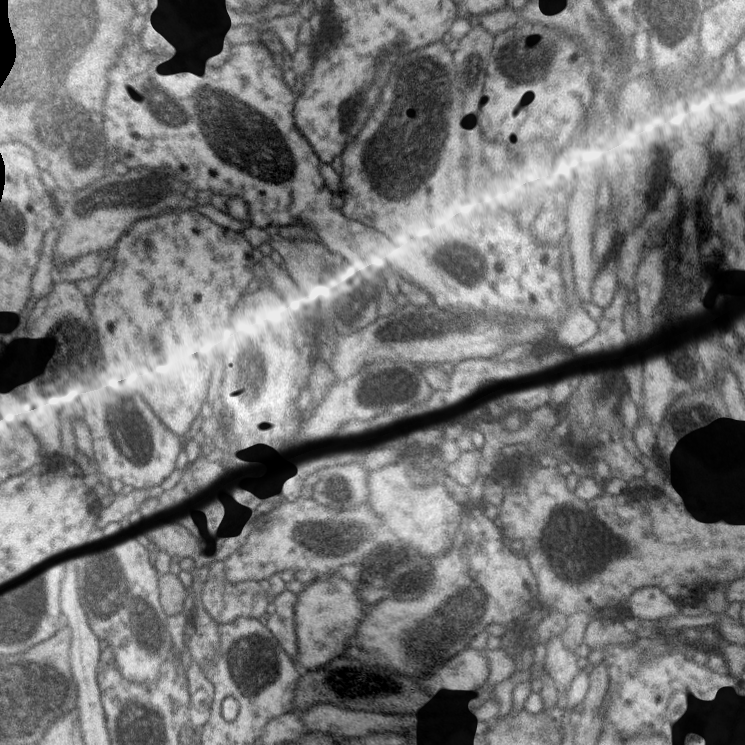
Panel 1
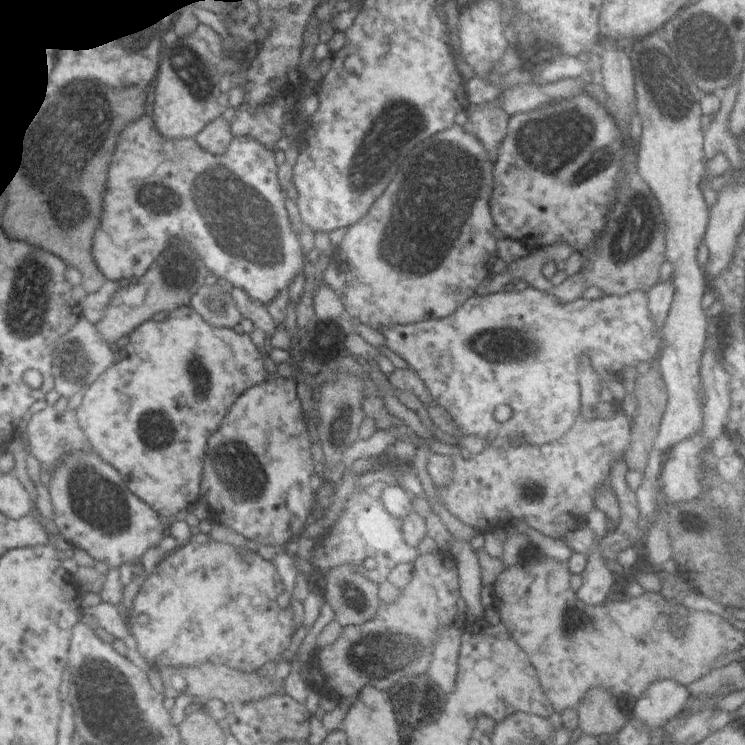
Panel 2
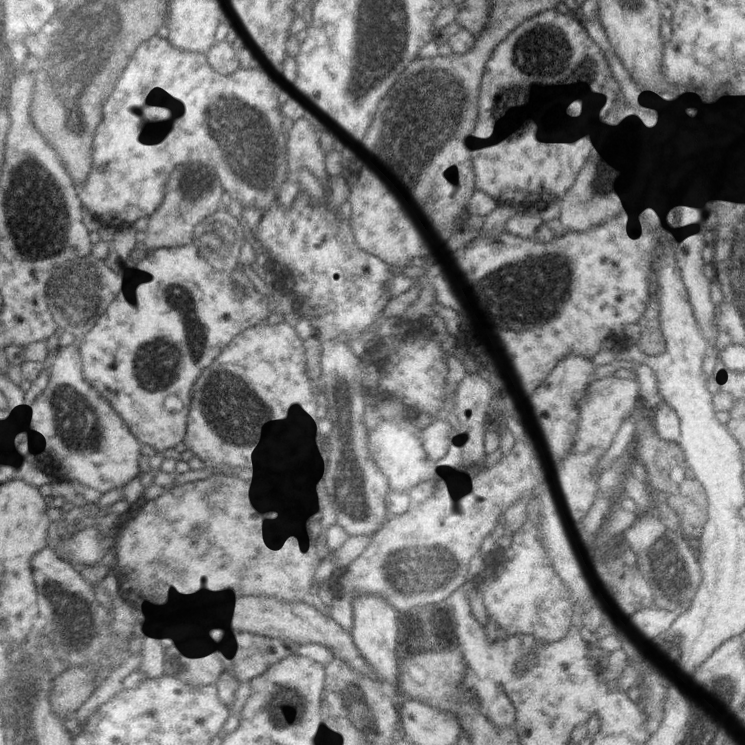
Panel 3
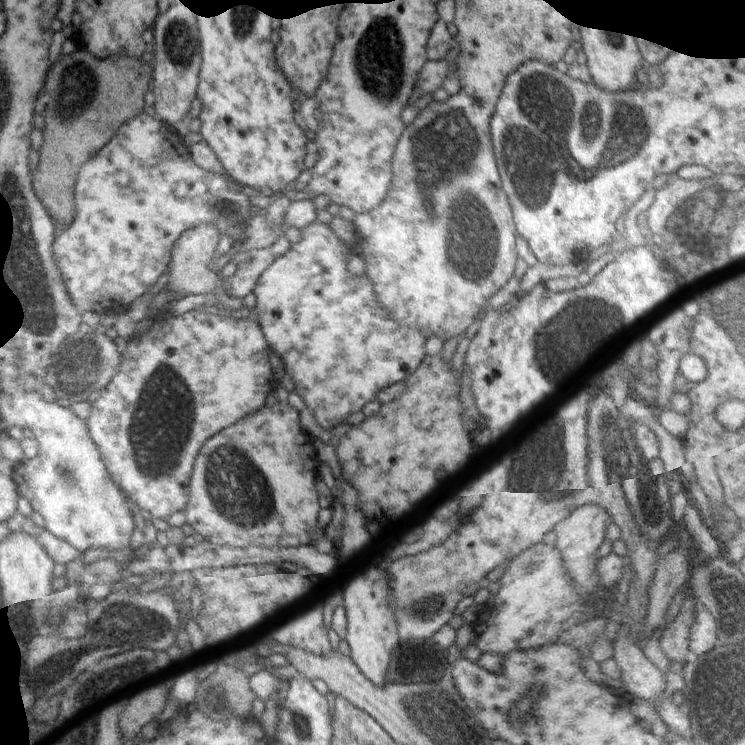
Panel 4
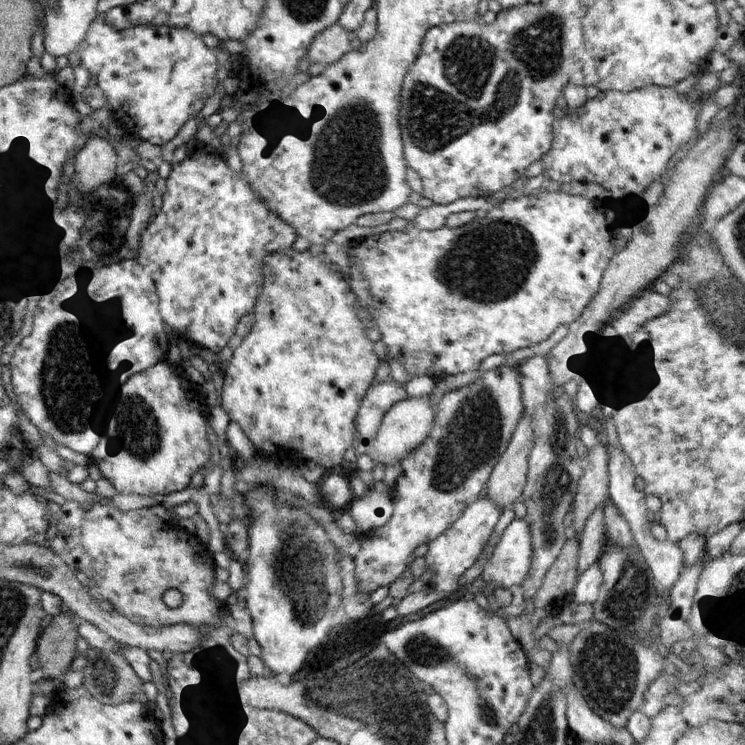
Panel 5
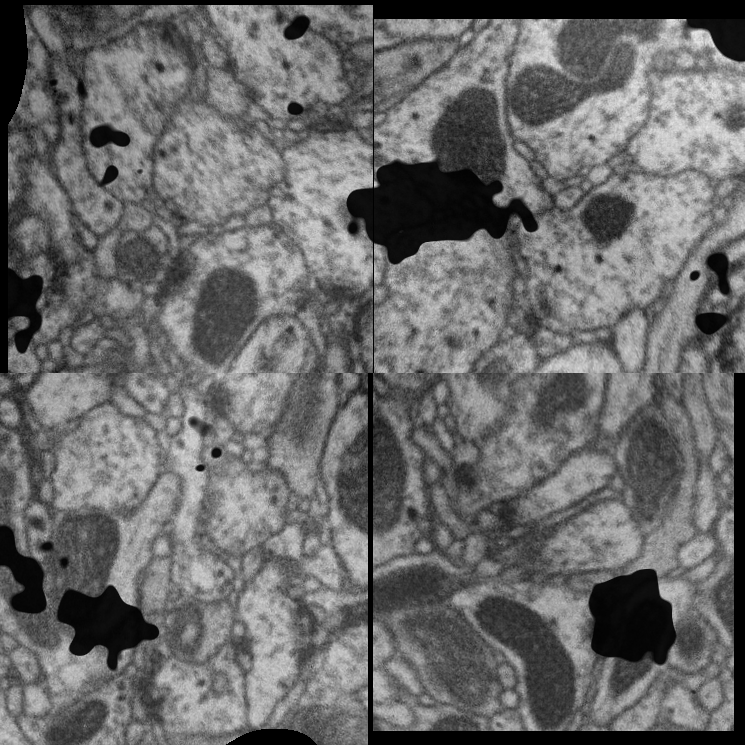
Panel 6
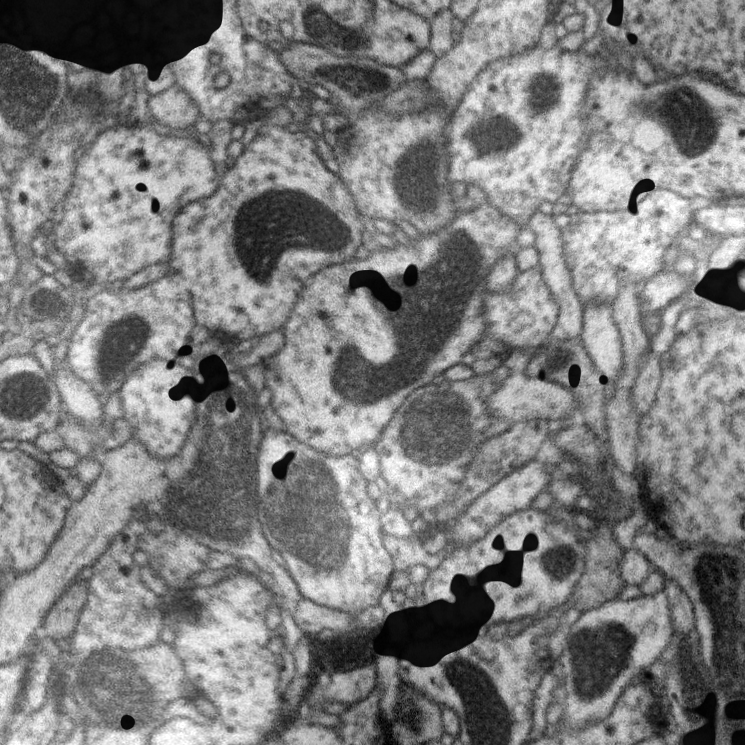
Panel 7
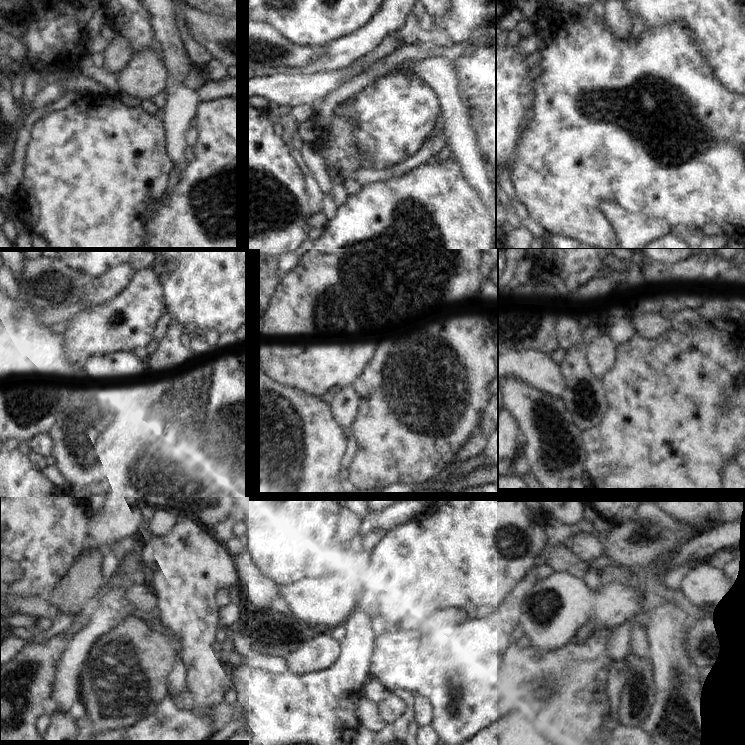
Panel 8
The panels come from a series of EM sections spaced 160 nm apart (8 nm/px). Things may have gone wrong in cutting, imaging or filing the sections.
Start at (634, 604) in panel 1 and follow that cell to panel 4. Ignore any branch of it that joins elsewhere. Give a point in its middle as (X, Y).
(703, 637)

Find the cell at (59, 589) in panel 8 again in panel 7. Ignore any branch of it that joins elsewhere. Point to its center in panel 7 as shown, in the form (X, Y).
(62, 621)

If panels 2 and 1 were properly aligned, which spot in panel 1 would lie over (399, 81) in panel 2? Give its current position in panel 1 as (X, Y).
(400, 0)

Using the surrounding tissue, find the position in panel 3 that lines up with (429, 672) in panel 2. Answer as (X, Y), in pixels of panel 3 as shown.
(434, 596)

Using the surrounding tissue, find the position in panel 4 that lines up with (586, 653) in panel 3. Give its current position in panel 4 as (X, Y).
(586, 699)

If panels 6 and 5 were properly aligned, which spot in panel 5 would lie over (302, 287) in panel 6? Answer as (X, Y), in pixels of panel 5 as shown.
(160, 345)

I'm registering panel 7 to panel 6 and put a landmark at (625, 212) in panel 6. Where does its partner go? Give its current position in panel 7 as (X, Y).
(581, 249)

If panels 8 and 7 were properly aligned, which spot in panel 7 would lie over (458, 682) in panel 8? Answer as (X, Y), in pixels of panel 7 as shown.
(489, 699)

